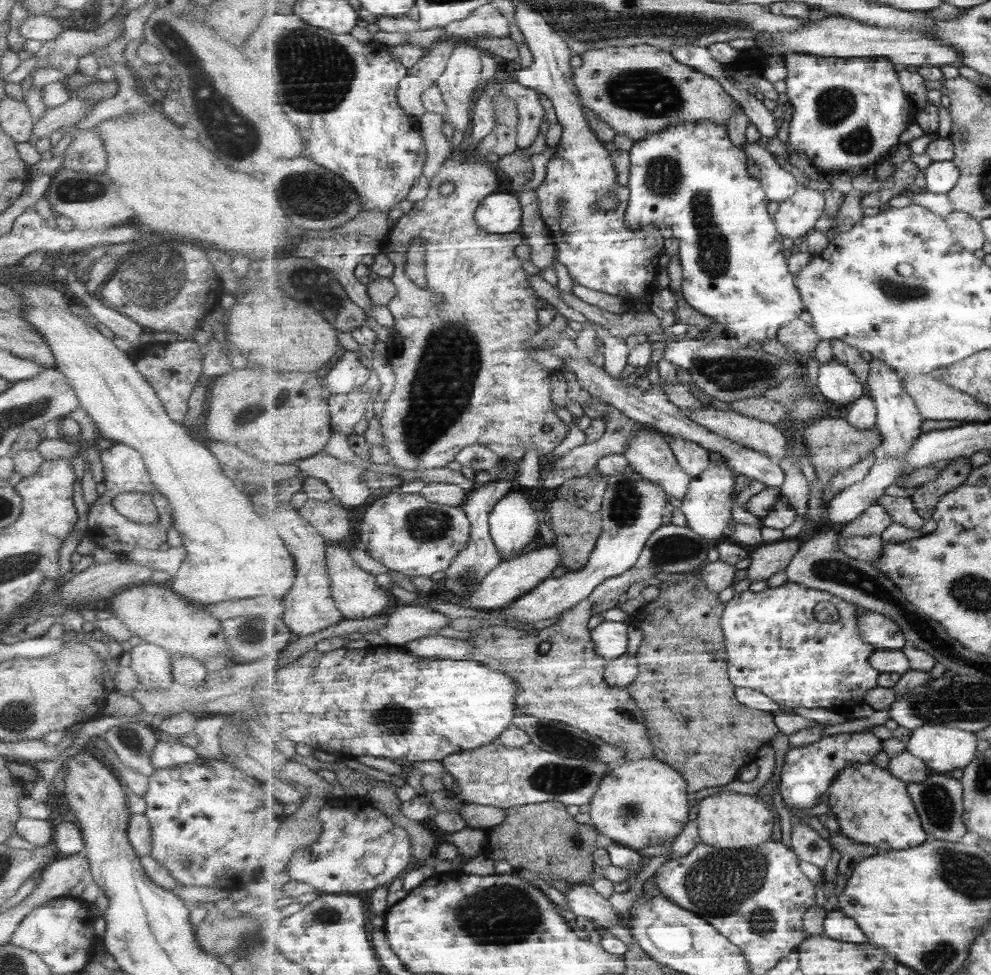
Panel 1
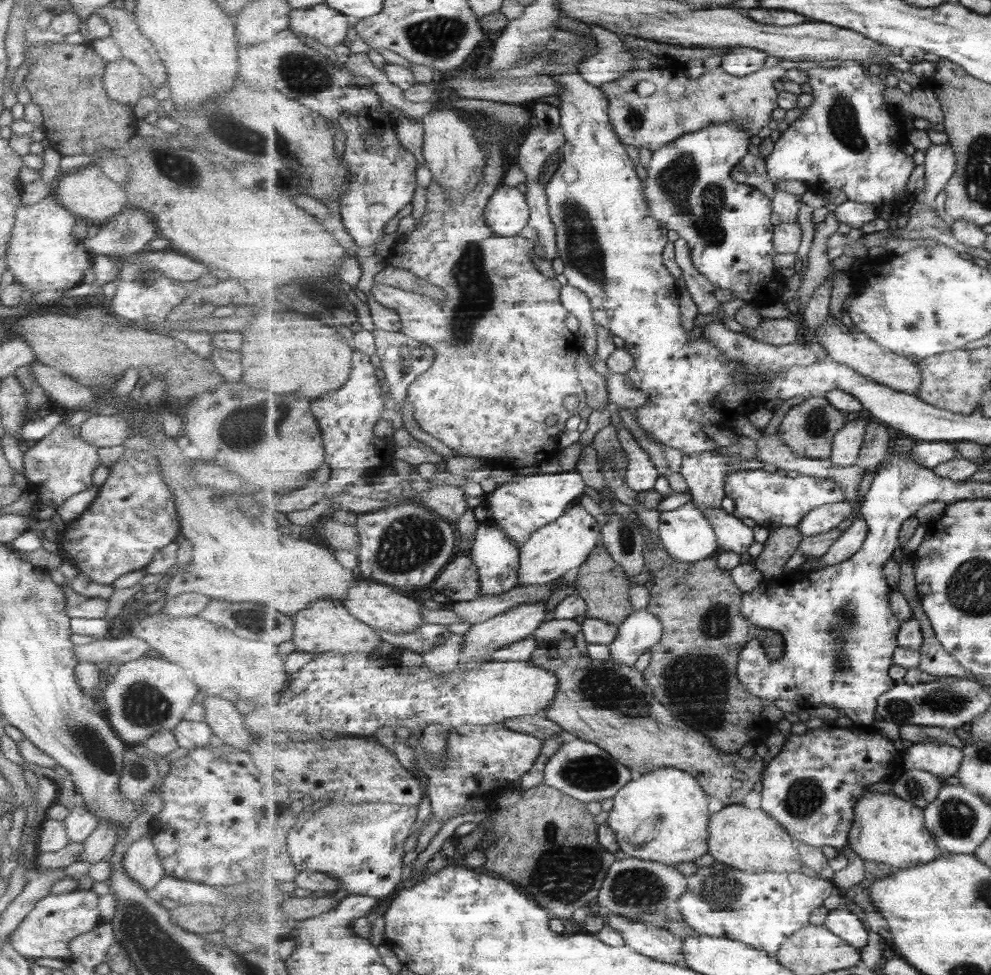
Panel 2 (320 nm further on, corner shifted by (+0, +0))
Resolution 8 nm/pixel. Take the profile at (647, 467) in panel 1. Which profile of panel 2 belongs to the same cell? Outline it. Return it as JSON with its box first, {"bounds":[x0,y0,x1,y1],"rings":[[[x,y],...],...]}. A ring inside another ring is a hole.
{"bounds":[698,506,753,557],"rings":[[[698,506],[707,518],[714,524],[718,533],[718,543],[721,551],[731,551],[746,557],[753,539],[753,527],[747,526],[737,518],[734,513],[727,513],[723,508],[711,508],[710,506]]]}

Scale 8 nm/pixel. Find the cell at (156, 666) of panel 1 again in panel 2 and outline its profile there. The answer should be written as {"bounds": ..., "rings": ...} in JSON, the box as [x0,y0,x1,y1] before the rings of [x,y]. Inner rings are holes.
{"bounds":[101,657,200,747],"rings":[[[141,657],[120,664],[106,684],[101,698],[105,704],[106,721],[111,725],[115,736],[119,737],[128,747],[140,744],[148,736],[153,736],[162,730],[172,730],[182,719],[183,713],[191,703],[198,699],[200,690],[183,669],[176,664],[161,658]]]}

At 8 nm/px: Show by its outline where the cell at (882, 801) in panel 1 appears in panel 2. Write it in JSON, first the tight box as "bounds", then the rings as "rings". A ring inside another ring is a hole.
{"bounds":[849,792,945,870],"rings":[[[867,792],[867,795],[861,797],[855,806],[849,846],[866,862],[889,864],[895,870],[929,864],[945,851],[926,827],[924,810],[893,792]]]}

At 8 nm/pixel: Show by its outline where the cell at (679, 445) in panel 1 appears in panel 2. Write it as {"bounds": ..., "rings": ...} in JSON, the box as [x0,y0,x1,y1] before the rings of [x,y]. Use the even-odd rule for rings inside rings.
{"bounds":[680,450,765,508],"rings":[[[716,450],[684,456],[680,470],[688,485],[692,502],[698,506],[721,508],[723,498],[728,496],[725,479],[735,469],[762,469],[765,462],[759,459],[747,460],[735,455],[722,454]]]}

